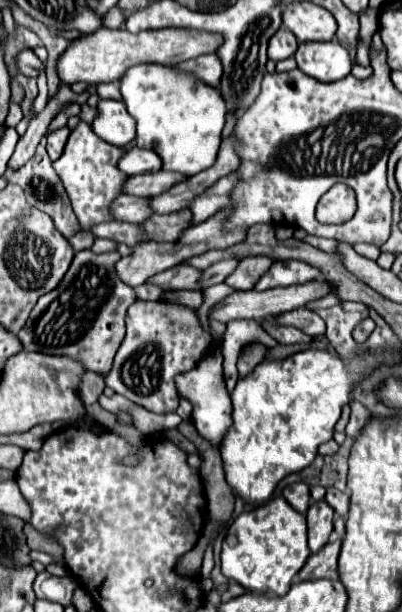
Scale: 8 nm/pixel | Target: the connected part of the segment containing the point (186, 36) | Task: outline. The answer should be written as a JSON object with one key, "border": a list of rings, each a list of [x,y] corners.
{"border":[[[99,28],[93,34],[85,34],[83,38],[77,38],[69,44],[65,54],[59,58],[57,72],[61,82],[75,84],[75,82],[89,82],[89,84],[101,84],[101,82],[115,82],[121,78],[121,74],[129,66],[137,64],[179,64],[191,58],[197,58],[201,54],[217,52],[221,46],[223,36],[201,32],[201,30],[185,30],[185,28],[161,28],[161,30],[145,30],[139,34],[129,34],[127,30],[109,30]]]}

